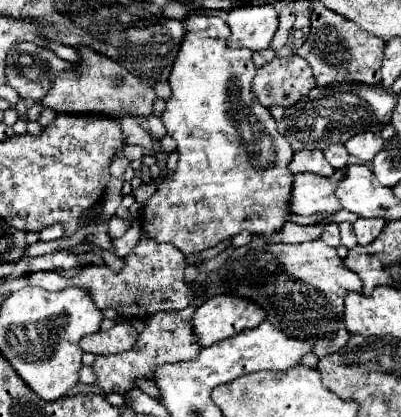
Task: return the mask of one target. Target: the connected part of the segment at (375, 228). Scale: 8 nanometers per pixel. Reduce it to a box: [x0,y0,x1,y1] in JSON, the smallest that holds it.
[352,219,384,245]

